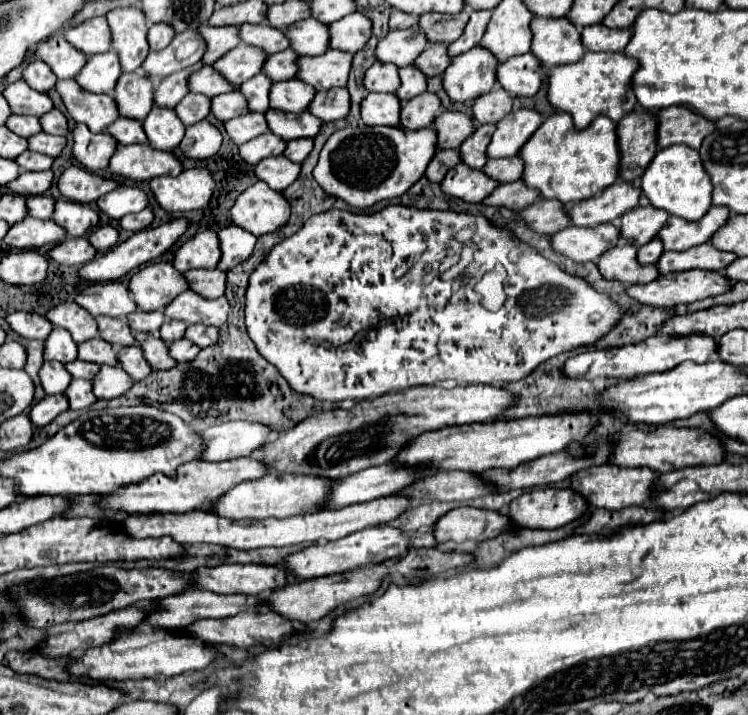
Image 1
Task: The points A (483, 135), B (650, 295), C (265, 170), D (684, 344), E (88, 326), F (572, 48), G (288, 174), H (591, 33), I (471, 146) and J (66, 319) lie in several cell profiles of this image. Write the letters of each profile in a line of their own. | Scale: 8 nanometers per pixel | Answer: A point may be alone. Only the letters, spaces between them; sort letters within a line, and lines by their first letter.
A I
B
C G
D
E J
F
H

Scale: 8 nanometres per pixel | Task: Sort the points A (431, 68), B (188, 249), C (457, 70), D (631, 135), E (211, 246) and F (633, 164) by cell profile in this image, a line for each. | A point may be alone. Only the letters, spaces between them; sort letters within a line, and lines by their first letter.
A
B E
C
D F

